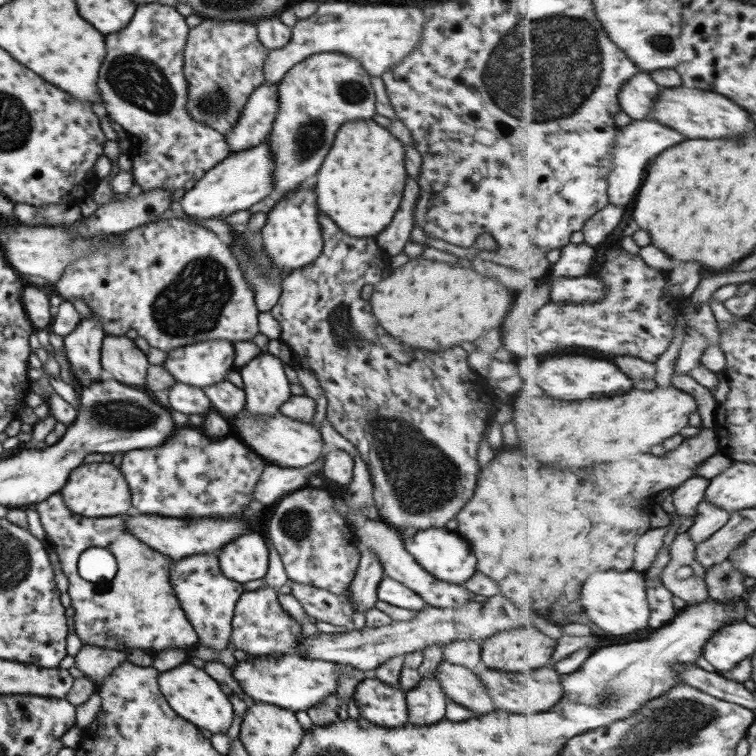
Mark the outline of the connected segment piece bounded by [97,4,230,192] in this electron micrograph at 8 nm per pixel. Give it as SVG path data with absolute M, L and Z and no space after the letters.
M143 4L135 8L131 22L123 30L105 36L107 54L97 78L99 97L109 119L121 126L127 135L126 138L131 145L128 151L131 160L129 172L134 184L139 186L140 192L154 188L173 192L181 188L187 180L196 182L201 179L205 172L219 164L230 153L223 135L203 125L203 122L195 122L187 113L187 83L182 73L182 52L187 33L184 17L175 11L175 7Z

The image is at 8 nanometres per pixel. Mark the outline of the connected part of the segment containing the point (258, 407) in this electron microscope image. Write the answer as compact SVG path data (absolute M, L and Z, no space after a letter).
M260 351L255 358L237 369L243 381L247 413L270 417L279 412L278 408L292 395L283 365L279 358Z

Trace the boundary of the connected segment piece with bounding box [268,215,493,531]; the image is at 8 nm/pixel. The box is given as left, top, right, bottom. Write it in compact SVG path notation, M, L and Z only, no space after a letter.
M318 215L317 220L322 238L322 249L318 257L309 265L283 275L280 282L281 294L277 302L268 310L268 313L279 323L279 338L291 350L293 361L301 368L306 368L308 372L311 372L319 388L323 389L326 398L325 419L332 425L337 434L353 444L353 448L357 450L361 460L365 463L372 484L372 499L378 510L380 520L398 531L408 527L413 527L417 531L431 527L441 528L445 522L453 519L457 510L463 506L463 502L467 498L471 498L471 494L473 494L475 480L477 480L478 470L480 469L477 462L478 446L482 440L483 432L487 429L489 422L493 420L491 414L487 411L491 408L489 398L485 398L480 391L476 391L477 384L481 382L481 375L477 376L477 373L468 366L467 352L460 346L446 348L443 352L411 350L409 346L403 346L395 338L391 338L383 328L379 328L379 324L375 322L375 316L371 312L369 301L361 299L359 292L365 284L374 286L381 280L381 272L387 268L388 256L377 247L373 237L349 238L347 234L338 230L337 225L333 224L327 216Z

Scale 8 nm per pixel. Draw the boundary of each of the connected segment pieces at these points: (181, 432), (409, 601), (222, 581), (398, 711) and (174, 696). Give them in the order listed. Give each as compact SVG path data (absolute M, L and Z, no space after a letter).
M179 428L175 434L163 442L163 446L150 449L135 449L123 452L119 470L125 476L131 488L131 506L141 514L159 514L169 518L185 518L198 515L199 518L227 518L234 514L242 514L251 502L253 486L259 480L259 474L265 466L261 458L257 458L251 450L239 444L235 438L209 440L203 438L199 430Z
M384 577L377 586L377 599L386 602L387 605L415 612L427 607L425 602L404 584L387 577Z
M218 552L196 554L176 559L168 570L169 583L183 610L185 619L197 633L199 646L221 652L230 640L233 608L244 592L241 583L228 580L218 565Z
M370 676L356 685L351 697L358 708L358 716L365 722L371 726L397 728L407 725L404 693Z
M185 662L181 663L181 666L177 665L158 674L159 678L156 678L158 689L175 714L198 729L209 730L212 734L225 734L227 728L231 726L234 712L228 696L223 694L223 690L213 678L209 678L203 670L199 670L191 663Z

